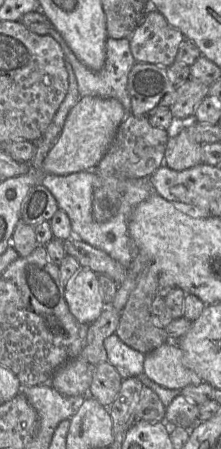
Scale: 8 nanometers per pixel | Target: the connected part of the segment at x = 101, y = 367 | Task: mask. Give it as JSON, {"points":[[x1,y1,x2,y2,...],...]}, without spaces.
{"points":[[108,361,94,366,89,396,109,408,115,401,122,385,122,378]]}

